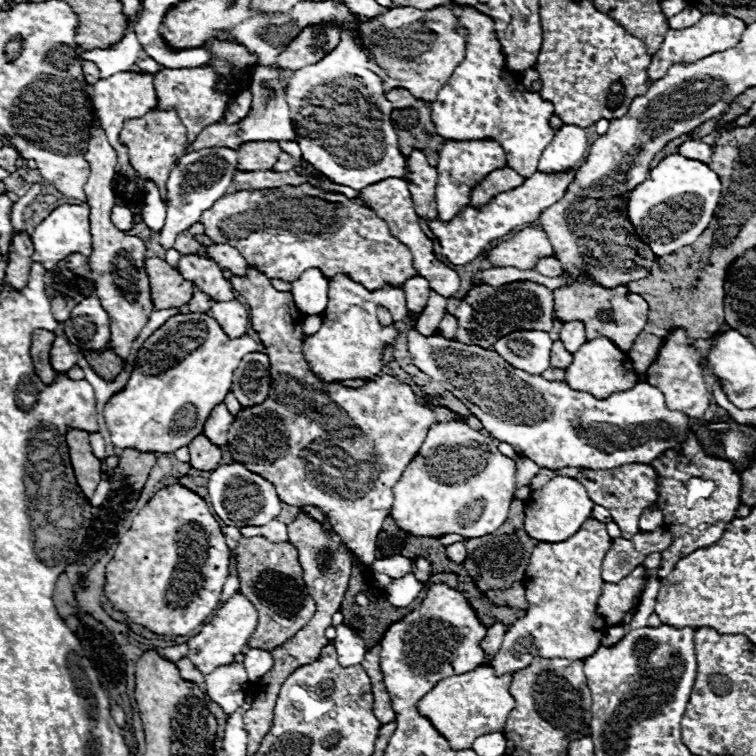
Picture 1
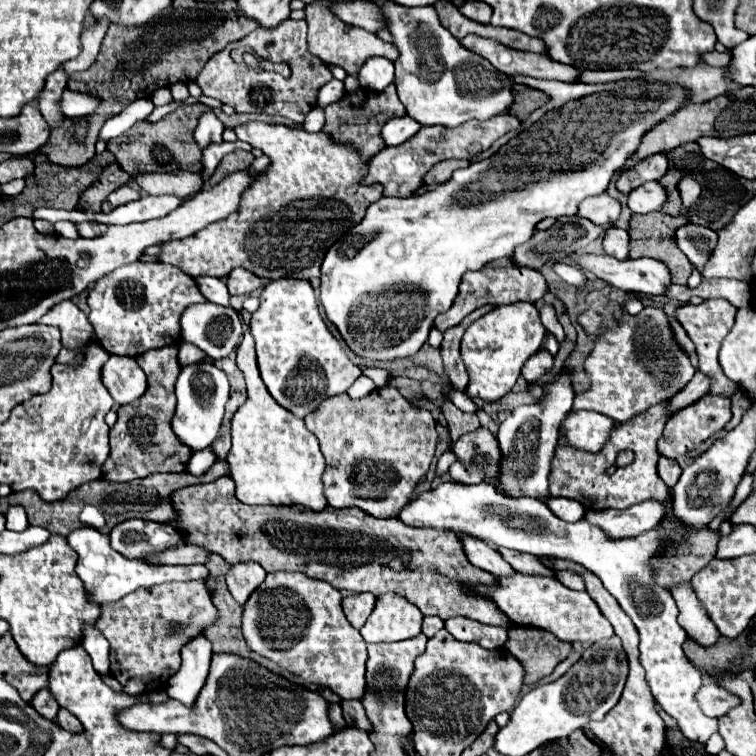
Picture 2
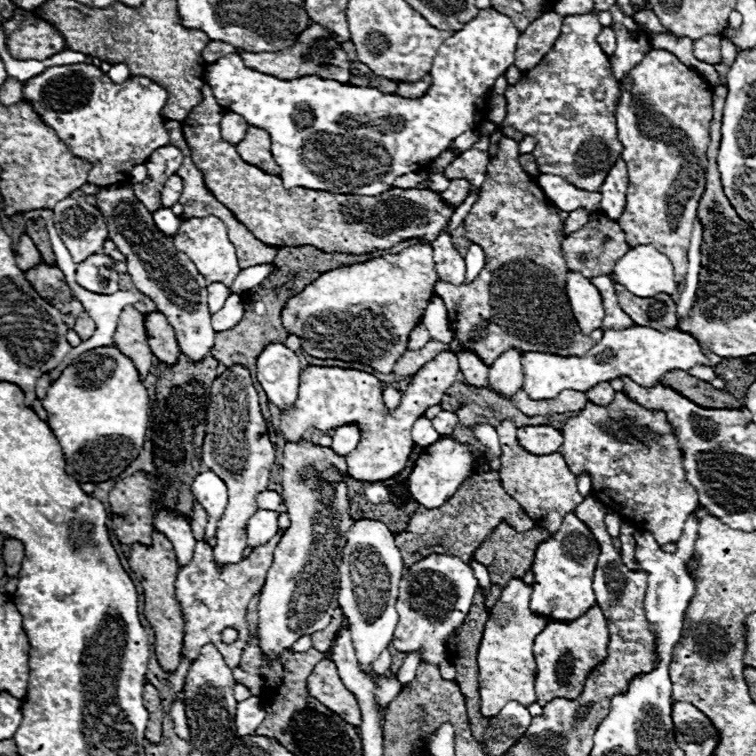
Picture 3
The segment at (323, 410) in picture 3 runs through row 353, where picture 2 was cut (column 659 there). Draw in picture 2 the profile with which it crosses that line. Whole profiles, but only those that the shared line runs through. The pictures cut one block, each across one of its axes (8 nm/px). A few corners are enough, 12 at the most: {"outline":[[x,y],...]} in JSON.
{"outline":[[730,410],[676,412],[658,452],[678,458],[708,440],[732,418]]}

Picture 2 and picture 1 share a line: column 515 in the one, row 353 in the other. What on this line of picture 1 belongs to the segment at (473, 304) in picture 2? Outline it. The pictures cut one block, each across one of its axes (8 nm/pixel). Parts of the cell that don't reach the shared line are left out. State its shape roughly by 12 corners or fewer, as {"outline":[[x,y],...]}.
{"outline":[[250,266],[232,288],[270,358],[230,456],[318,506],[364,564],[430,424],[394,376],[326,384],[304,312]]}

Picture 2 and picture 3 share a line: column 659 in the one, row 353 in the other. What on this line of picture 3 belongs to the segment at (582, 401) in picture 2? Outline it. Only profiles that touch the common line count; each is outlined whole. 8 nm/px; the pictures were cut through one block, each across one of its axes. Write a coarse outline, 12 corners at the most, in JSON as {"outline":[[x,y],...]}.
{"outline":[[430,244],[324,272],[282,310],[320,360],[390,374],[438,282]]}

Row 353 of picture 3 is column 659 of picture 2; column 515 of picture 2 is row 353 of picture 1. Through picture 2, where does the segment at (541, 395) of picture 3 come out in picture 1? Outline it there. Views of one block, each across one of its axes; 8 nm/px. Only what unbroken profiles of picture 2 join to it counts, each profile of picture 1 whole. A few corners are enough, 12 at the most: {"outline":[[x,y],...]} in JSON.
{"outline":[[518,330],[494,344],[506,362],[530,374],[550,366],[552,338]]}

